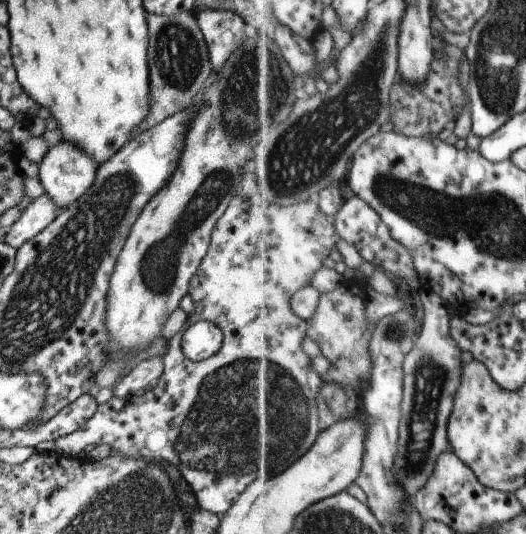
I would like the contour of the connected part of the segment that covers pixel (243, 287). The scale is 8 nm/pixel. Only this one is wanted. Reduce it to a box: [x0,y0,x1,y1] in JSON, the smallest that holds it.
[53,187,338,517]

